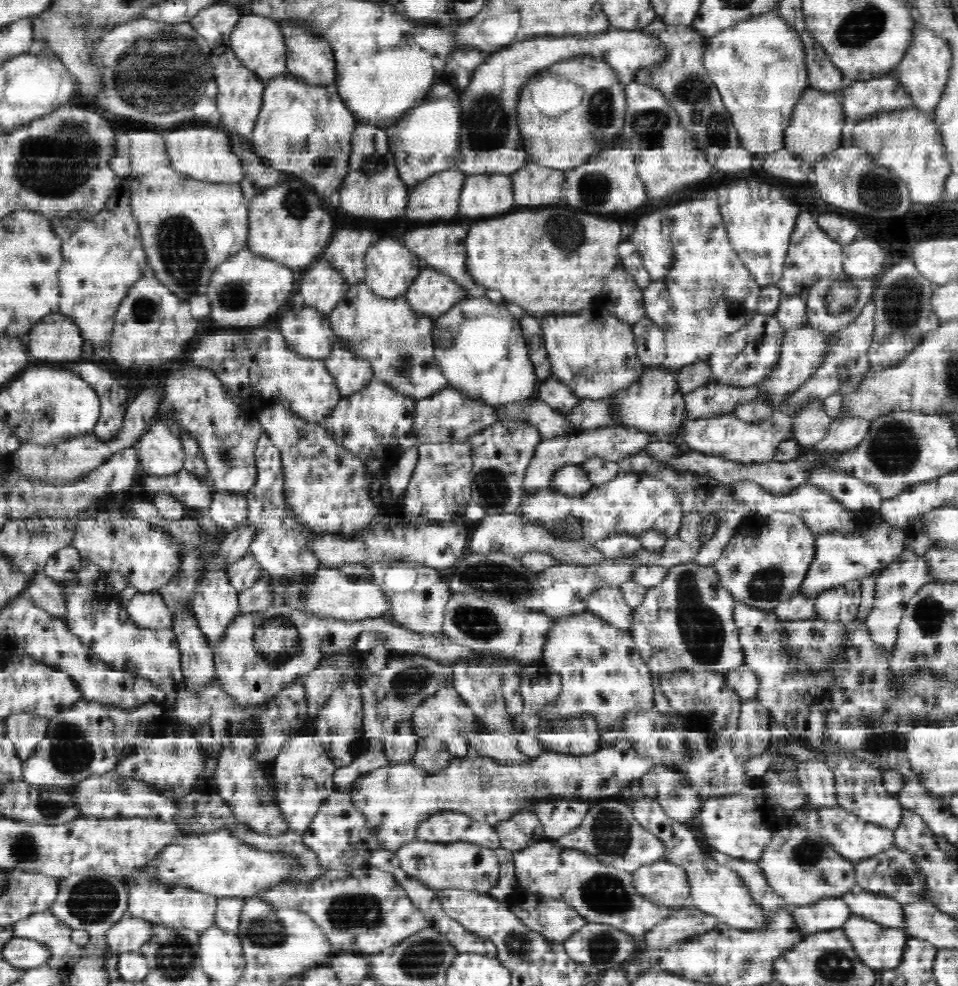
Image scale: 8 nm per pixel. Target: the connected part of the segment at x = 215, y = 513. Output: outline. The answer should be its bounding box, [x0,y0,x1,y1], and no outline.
[207,491,247,534]

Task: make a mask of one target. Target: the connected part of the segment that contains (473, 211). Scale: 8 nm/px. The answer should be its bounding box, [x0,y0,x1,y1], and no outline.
[459,174,515,216]

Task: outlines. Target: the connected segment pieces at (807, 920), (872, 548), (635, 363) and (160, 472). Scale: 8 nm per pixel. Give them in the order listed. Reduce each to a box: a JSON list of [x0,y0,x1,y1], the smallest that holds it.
[[788,897,853,934],[798,509,907,598],[542,308,646,399],[134,419,186,478]]

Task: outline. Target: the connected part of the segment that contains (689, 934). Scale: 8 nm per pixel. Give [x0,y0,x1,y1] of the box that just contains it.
[645,906,716,948]

